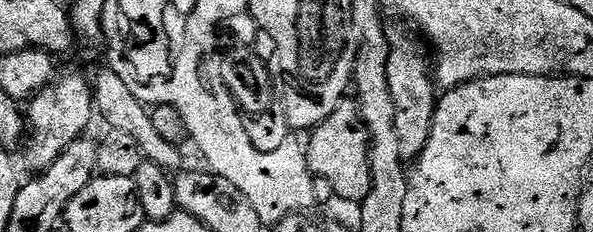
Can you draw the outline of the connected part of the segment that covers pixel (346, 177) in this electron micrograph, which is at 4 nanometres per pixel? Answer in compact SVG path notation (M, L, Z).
M344 100L320 126L310 131L311 142L306 143L307 163L314 177L324 177L333 184L336 199L362 203L371 190L371 163L369 161L369 135L354 101Z

